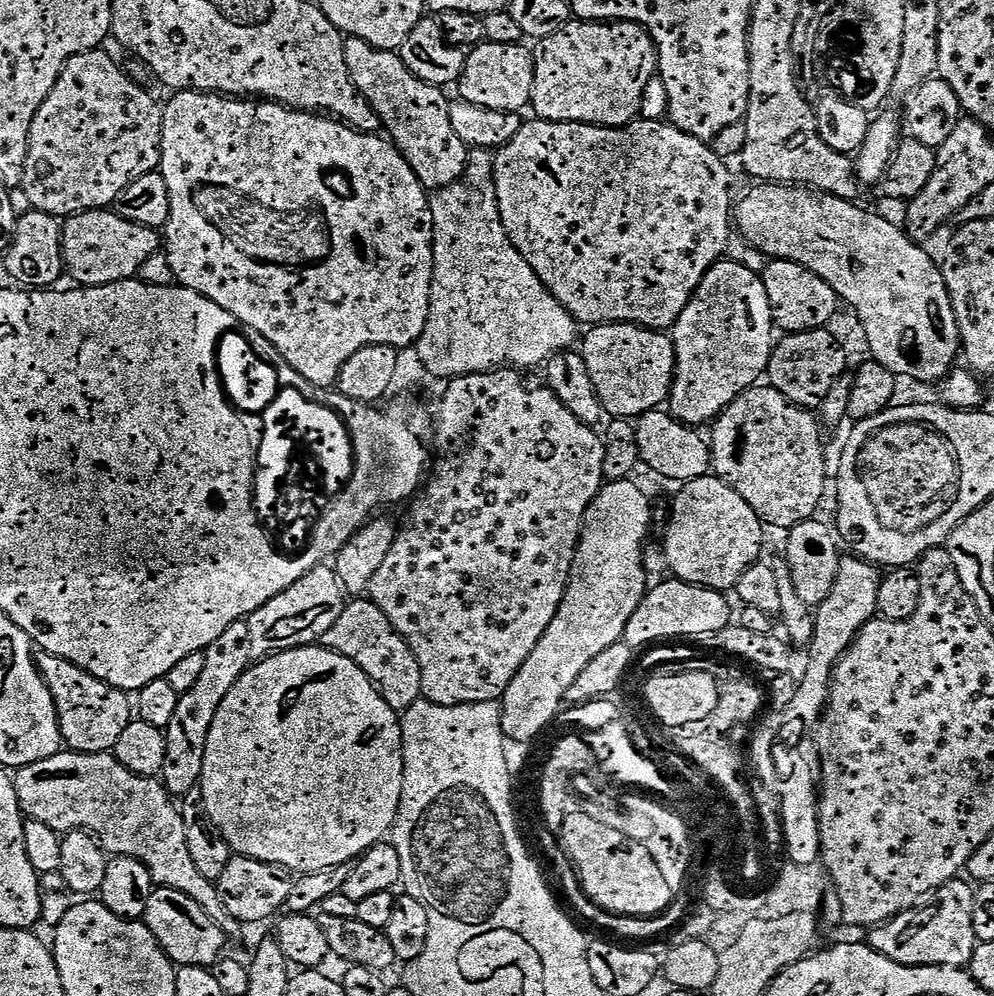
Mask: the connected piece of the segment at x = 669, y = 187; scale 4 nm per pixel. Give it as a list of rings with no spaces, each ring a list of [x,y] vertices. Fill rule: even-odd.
[[[532,118],[529,124],[528,121],[521,123],[518,134],[514,134],[506,147],[495,153],[492,161],[496,201],[502,226],[506,226],[510,242],[518,250],[518,254],[522,254],[522,258],[530,262],[534,274],[542,278],[550,294],[554,294],[554,298],[562,302],[565,310],[584,326],[638,324],[641,328],[671,329],[695,294],[704,275],[725,255],[728,247],[728,224],[730,228],[730,221],[734,216],[734,196],[732,200],[732,192],[728,189],[727,166],[720,161],[720,156],[712,149],[711,143],[694,138],[663,119],[644,119],[637,118],[623,128],[602,128],[598,124],[556,124],[552,120]]]

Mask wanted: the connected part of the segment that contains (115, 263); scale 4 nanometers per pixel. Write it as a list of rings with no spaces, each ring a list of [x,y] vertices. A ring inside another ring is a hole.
[[[85,210],[63,221],[64,266],[67,275],[73,276],[80,286],[113,284],[119,280],[131,280],[150,258],[161,251],[162,236],[155,228],[138,226],[112,210]]]

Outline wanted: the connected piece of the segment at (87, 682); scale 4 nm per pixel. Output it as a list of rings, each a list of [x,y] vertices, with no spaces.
[[[40,652],[36,656],[36,668],[52,695],[60,738],[67,751],[111,753],[122,730],[126,730],[128,721],[134,716],[129,693],[86,674],[72,662],[66,662],[66,658],[58,658],[49,652]]]

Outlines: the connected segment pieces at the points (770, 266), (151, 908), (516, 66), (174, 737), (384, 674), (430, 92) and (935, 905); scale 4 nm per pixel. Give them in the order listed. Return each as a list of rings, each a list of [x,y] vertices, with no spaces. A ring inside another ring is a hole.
[[[772,258],[764,265],[762,279],[766,286],[766,298],[770,298],[773,325],[781,333],[809,332],[831,325],[838,297],[825,280],[818,278],[818,274],[793,260]]]
[[[153,887],[150,902],[146,902],[142,923],[148,927],[150,934],[154,934],[156,943],[168,955],[173,965],[181,968],[211,968],[225,955],[226,937],[218,922],[214,922],[214,918],[210,918],[210,914],[206,914],[206,910],[202,910],[202,906],[194,902],[194,898],[186,898],[182,890]]]
[[[523,43],[477,44],[464,58],[464,69],[458,81],[459,99],[474,102],[474,106],[486,106],[486,110],[523,113],[532,103],[534,86],[534,56],[524,47]]]
[[[247,619],[235,620],[230,626],[226,626],[226,631],[210,646],[203,651],[206,662],[202,665],[202,674],[190,690],[180,693],[178,710],[174,710],[174,718],[170,718],[166,729],[166,762],[162,773],[162,783],[173,797],[182,798],[190,790],[198,787],[200,775],[202,774],[202,762],[206,754],[206,738],[210,734],[210,726],[214,722],[214,714],[218,714],[218,706],[222,706],[222,698],[230,694],[234,682],[250,667],[254,657],[250,646],[250,626]]]
[[[371,598],[349,599],[342,614],[338,614],[334,626],[322,634],[319,643],[357,664],[370,678],[378,694],[382,694],[386,706],[398,714],[404,713],[407,708],[414,706],[416,700],[421,699],[422,674],[418,670],[418,662],[402,634],[394,630],[390,618],[382,614],[382,610]]]
[[[350,36],[345,39],[344,57],[354,86],[376,111],[383,131],[400,151],[402,158],[406,158],[410,170],[414,170],[425,190],[439,190],[458,180],[466,168],[470,149],[450,127],[450,100],[444,97],[445,89],[427,84],[415,76],[400,57],[399,51],[387,52],[375,48],[370,46],[370,42],[362,42],[362,38]]]
[[[957,878],[929,892],[919,905],[916,917],[903,912],[867,933],[866,943],[878,954],[908,968],[959,968],[971,965],[978,943],[974,934],[976,888],[967,879]]]

